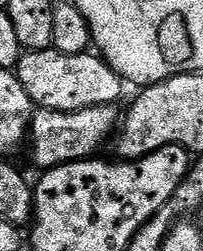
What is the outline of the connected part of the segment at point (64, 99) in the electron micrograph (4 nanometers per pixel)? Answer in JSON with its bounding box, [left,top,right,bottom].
[16,50,124,111]

